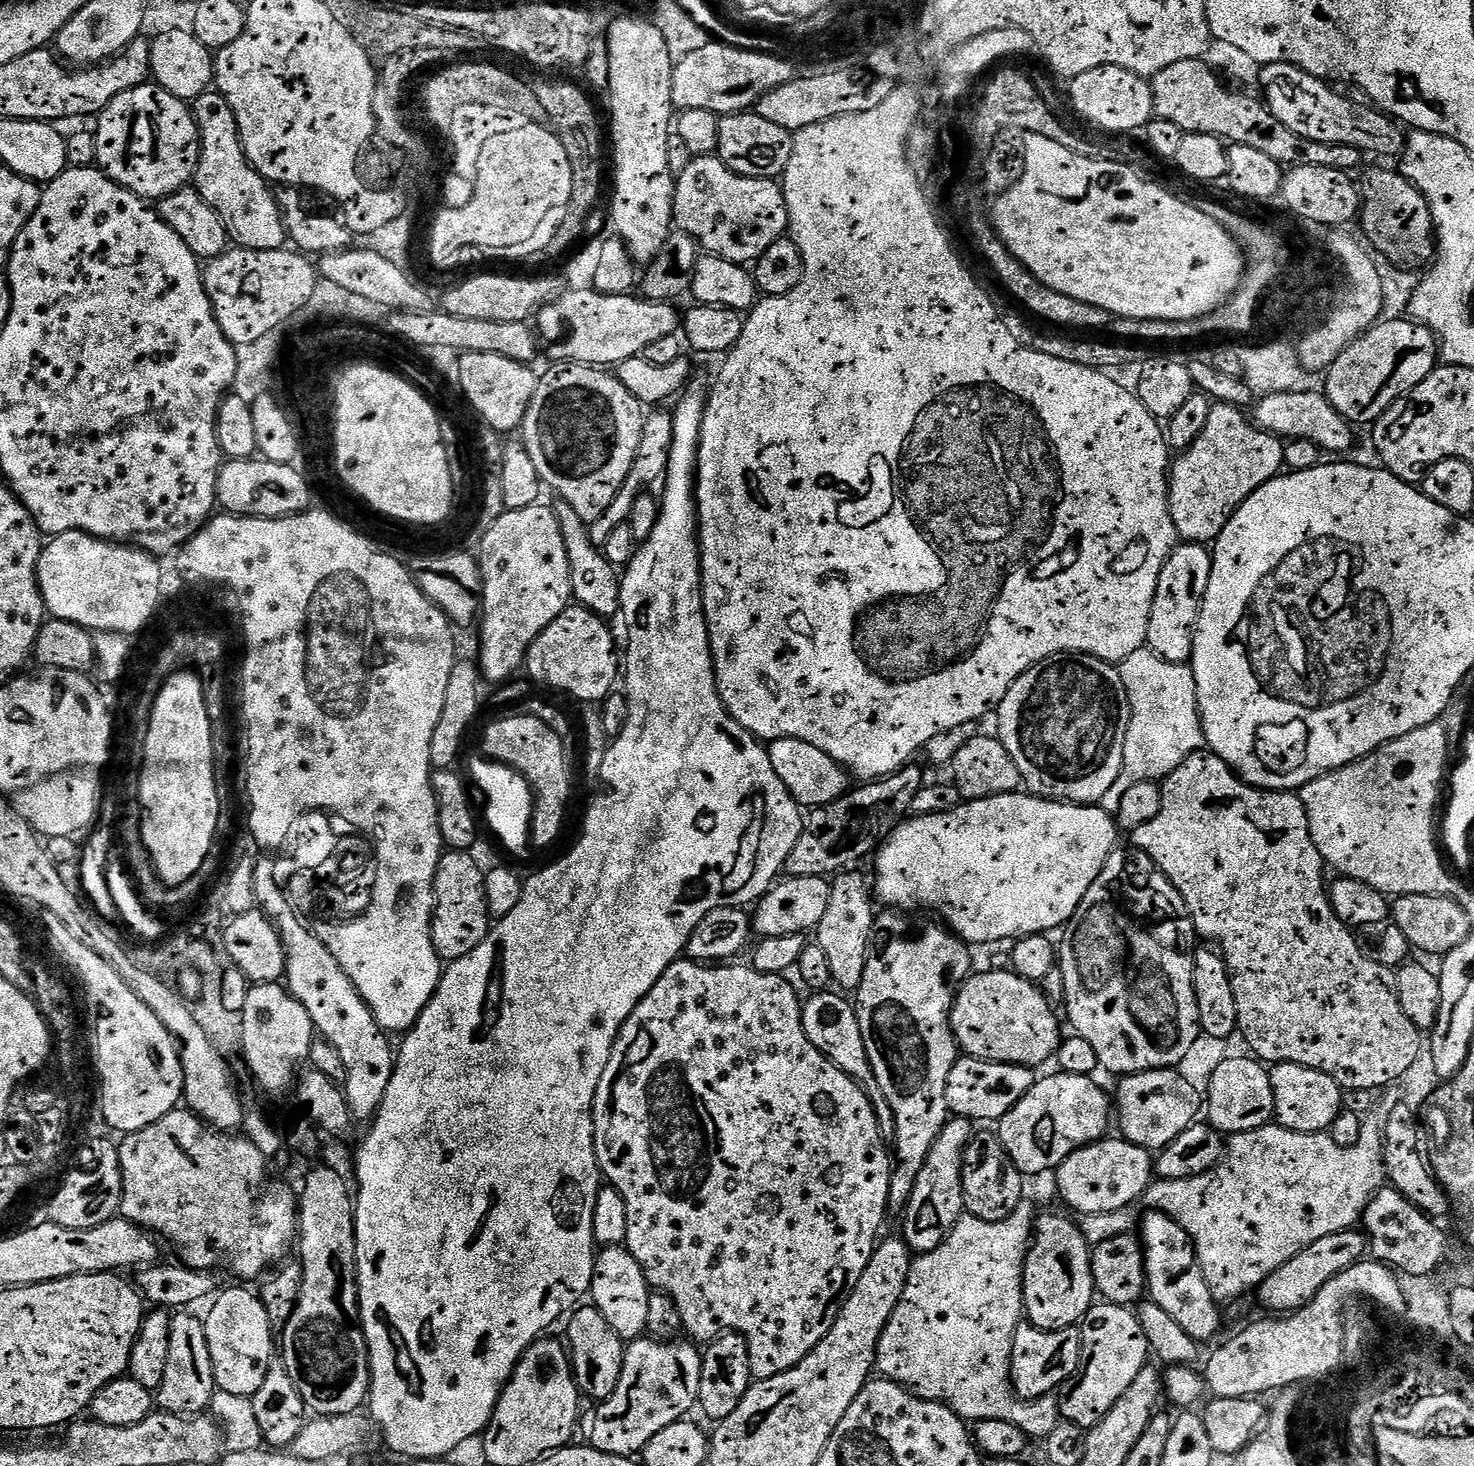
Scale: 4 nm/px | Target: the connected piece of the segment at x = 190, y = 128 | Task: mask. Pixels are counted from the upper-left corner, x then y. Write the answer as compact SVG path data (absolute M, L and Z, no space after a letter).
M145 82L118 94L118 98L111 100L99 113L94 133L97 144L95 163L113 182L129 188L136 196L142 196L149 202L159 202L163 196L174 194L179 188L187 188L193 183L200 161L200 127L191 107L159 84Z

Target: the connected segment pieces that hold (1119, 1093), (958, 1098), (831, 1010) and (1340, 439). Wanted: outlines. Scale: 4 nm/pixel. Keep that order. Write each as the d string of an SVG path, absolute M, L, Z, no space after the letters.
M1155 1068L1154 1070L1150 1070L1149 1072L1135 1072L1135 1074L1132 1076L1123 1077L1123 1079L1121 1079L1117 1084L1120 1085L1118 1085L1116 1088L1116 1096L1114 1092L1114 1112L1118 1117L1118 1124L1120 1120L1120 1131L1118 1131L1119 1135L1128 1142L1136 1144L1142 1148L1156 1150L1159 1149L1161 1145L1174 1142L1174 1138L1178 1138L1178 1134L1182 1134L1186 1131L1186 1129L1190 1127L1190 1125L1193 1124L1194 1116L1191 1116L1191 1114L1188 1113L1186 1109L1184 1109L1184 1096L1194 1095L1196 1092L1196 1088L1191 1084L1190 1081L1187 1080L1186 1077L1183 1076L1182 1073L1180 1073L1180 1070L1177 1070L1176 1068Z
M961 1055L956 1065L950 1070L950 1078L946 1082L946 1102L949 1113L953 1117L979 1122L992 1120L998 1122L1020 1101L1023 1096L1036 1085L1037 1073L1026 1064L1010 1064L998 1060L976 1060L973 1056Z
M820 990L812 997L803 1001L804 1010L804 1029L810 1038L810 1042L814 1042L814 1046L818 1046L818 1050L822 1050L824 1056L829 1056L835 1060L840 1069L852 1076L865 1089L872 1100L872 1104L876 1107L876 1117L880 1123L880 1130L885 1137L892 1138L896 1135L896 1123L892 1117L890 1106L886 1102L884 1095L880 1093L876 1087L876 1079L872 1073L872 1067L868 1061L866 1054L866 1042L862 1038L862 1026L858 1022L858 1014L856 1013L855 1003L851 999L848 1000L839 991Z
M1323 391L1270 393L1268 396L1259 397L1255 401L1255 408L1254 422L1265 432L1272 432L1275 436L1288 440L1306 438L1318 445L1325 453L1348 452L1352 448L1353 425L1349 424L1346 418L1342 418L1338 410L1334 410L1334 406Z

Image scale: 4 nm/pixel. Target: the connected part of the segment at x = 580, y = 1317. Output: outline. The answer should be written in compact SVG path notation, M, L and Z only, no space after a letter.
M580 1306L571 1313L568 1324L568 1340L566 1347L572 1357L572 1372L576 1376L576 1385L585 1397L593 1402L599 1402L610 1398L618 1386L618 1380L622 1374L624 1365L625 1341L602 1318L602 1314L594 1306Z

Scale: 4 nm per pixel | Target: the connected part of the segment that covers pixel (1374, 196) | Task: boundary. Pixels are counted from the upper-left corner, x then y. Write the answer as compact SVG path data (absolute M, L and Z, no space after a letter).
M1376 168L1369 174L1368 181L1362 184L1358 224L1368 235L1367 243L1372 243L1377 248L1375 251L1392 264L1412 270L1417 267L1415 264L1427 265L1433 259L1434 229L1430 206L1424 195L1399 171Z

